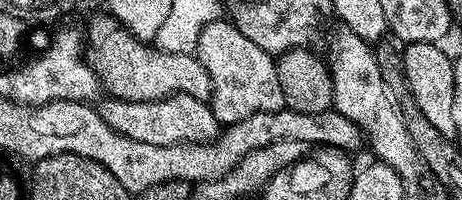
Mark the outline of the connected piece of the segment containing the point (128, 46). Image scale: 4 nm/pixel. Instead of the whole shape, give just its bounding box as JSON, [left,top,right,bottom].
[87,16,211,102]

